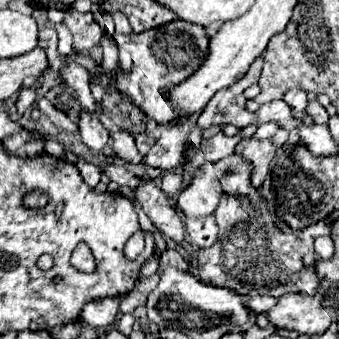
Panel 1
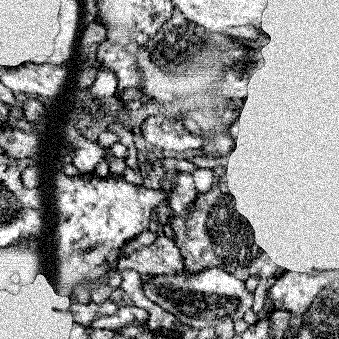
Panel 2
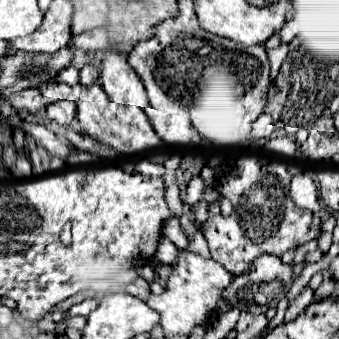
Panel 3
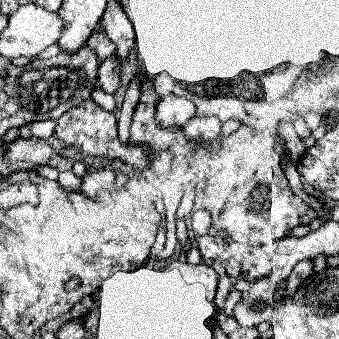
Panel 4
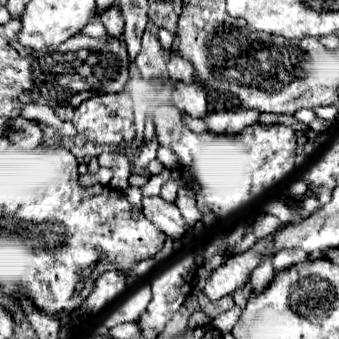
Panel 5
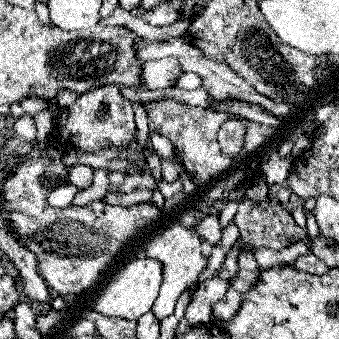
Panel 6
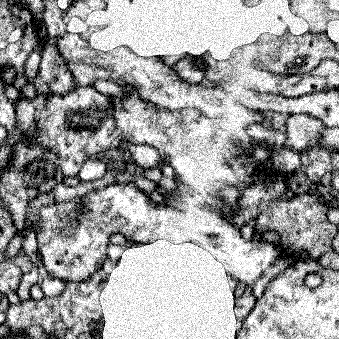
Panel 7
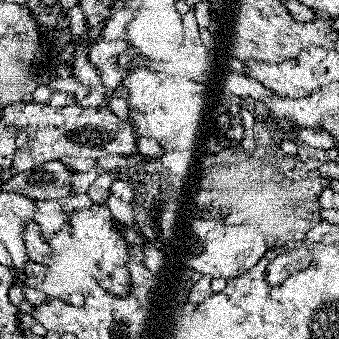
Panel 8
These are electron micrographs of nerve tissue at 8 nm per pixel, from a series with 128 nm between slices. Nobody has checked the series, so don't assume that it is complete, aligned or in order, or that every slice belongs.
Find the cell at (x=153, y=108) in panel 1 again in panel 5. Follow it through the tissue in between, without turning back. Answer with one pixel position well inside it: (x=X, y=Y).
(x=269, y=74)

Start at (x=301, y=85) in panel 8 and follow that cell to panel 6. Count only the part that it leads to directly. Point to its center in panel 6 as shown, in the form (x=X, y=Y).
(x=225, y=86)

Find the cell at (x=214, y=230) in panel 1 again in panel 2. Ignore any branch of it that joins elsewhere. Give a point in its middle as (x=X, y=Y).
(x=182, y=204)

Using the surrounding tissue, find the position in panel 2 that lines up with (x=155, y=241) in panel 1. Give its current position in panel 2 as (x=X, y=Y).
(x=134, y=225)

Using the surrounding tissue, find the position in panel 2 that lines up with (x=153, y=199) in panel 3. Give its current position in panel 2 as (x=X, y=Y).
(x=119, y=207)

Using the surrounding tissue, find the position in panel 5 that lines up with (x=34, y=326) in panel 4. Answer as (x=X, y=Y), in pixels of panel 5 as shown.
(x=40, y=335)

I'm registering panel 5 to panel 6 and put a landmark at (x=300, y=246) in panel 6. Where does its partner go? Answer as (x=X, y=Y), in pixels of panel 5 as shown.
(x=302, y=227)

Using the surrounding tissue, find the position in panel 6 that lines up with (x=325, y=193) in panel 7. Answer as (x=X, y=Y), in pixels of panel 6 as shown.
(x=293, y=189)

